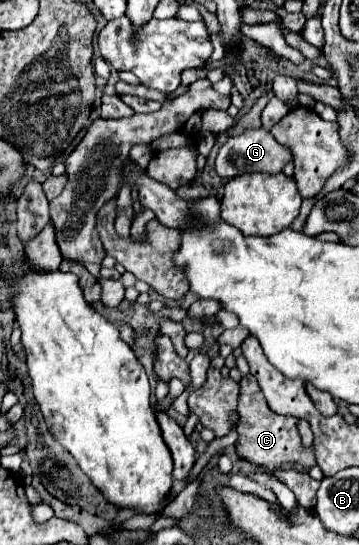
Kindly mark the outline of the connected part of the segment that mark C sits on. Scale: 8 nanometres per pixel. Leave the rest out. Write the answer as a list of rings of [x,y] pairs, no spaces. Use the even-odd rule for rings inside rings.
[[[245,375],[239,381],[239,425],[237,425],[237,433],[239,439],[235,443],[235,453],[239,455],[239,459],[245,459],[257,467],[267,469],[269,473],[281,467],[301,467],[301,469],[311,469],[315,465],[315,457],[311,449],[303,449],[301,447],[301,437],[299,437],[299,429],[297,429],[297,419],[289,417],[289,415],[277,415],[269,409],[261,387],[257,383],[257,379],[253,375]]]

